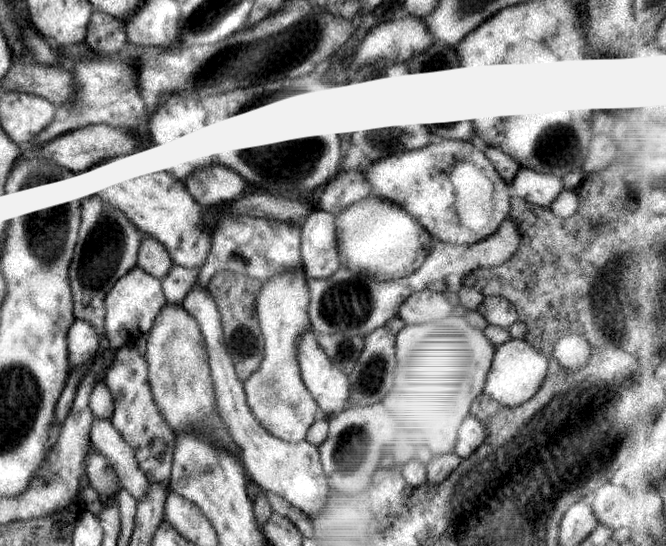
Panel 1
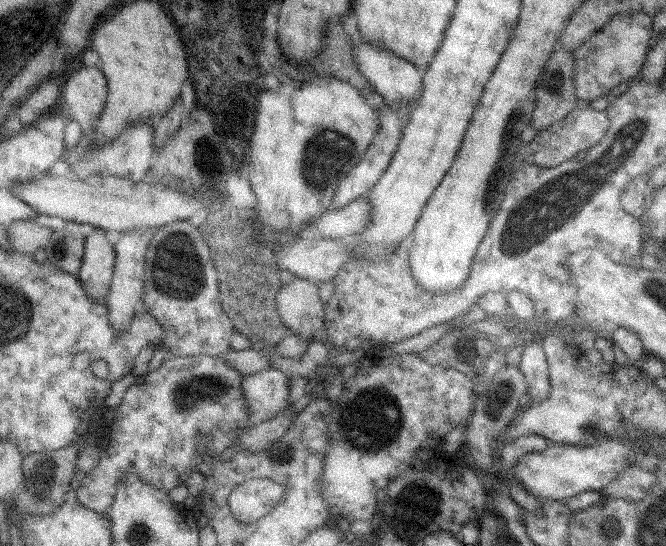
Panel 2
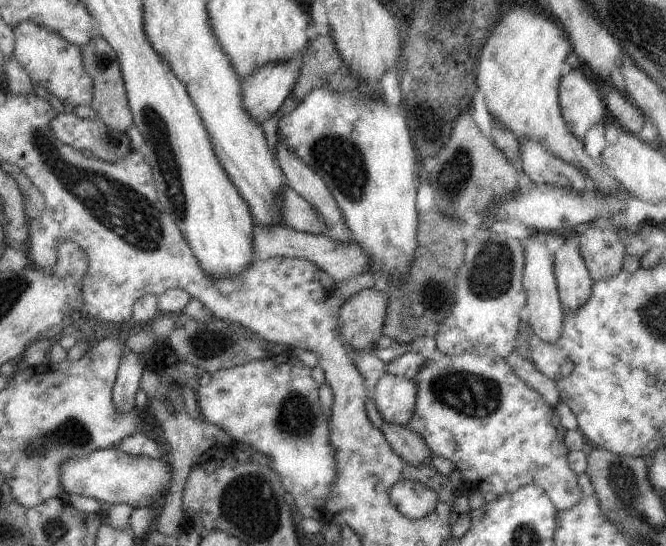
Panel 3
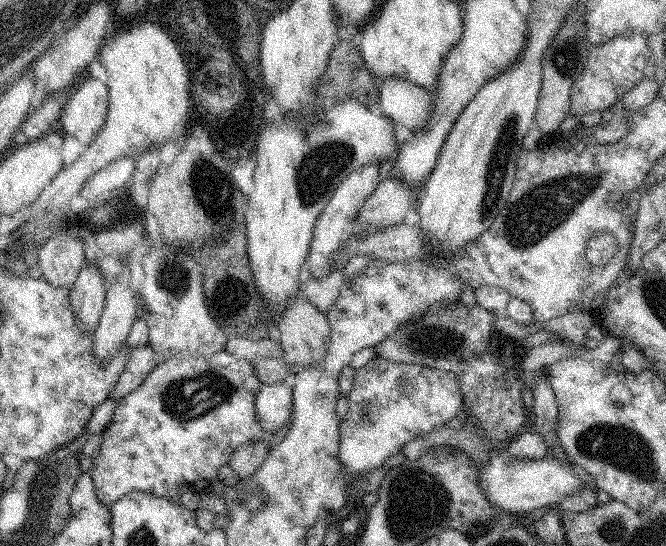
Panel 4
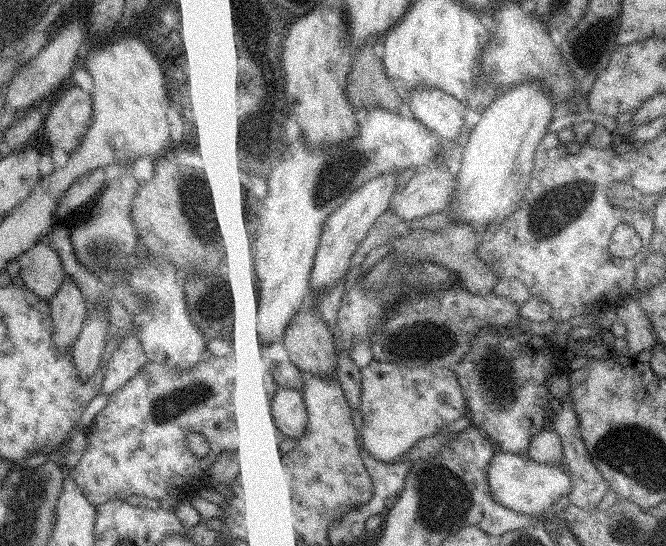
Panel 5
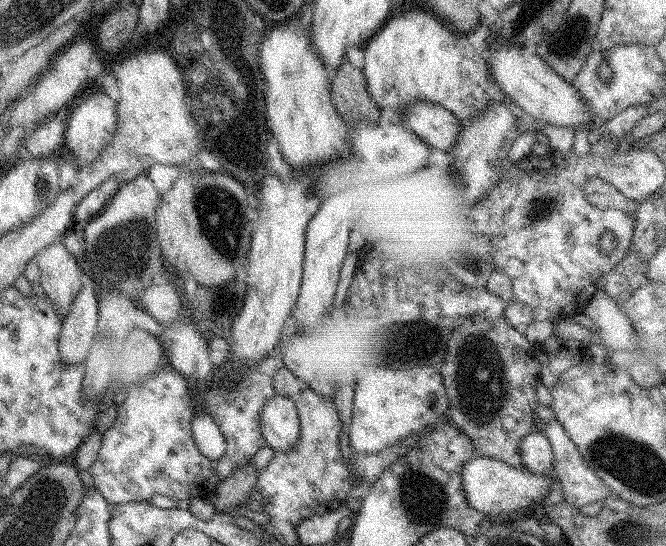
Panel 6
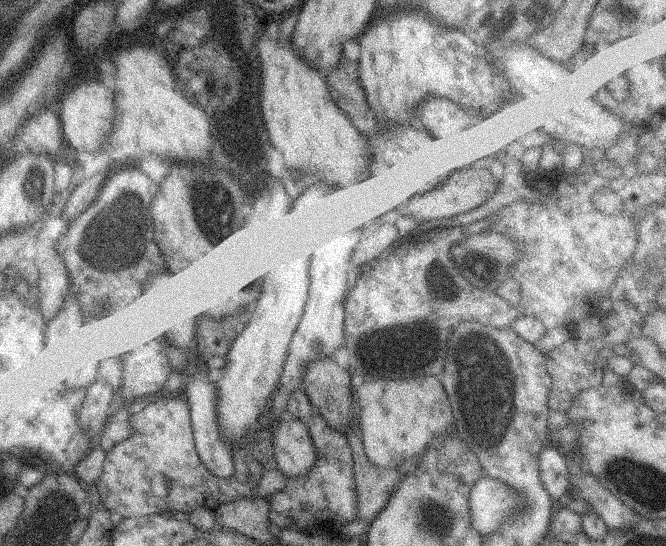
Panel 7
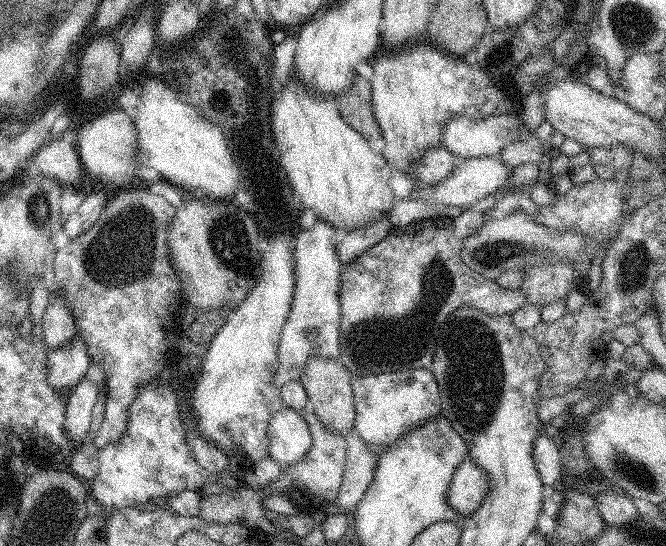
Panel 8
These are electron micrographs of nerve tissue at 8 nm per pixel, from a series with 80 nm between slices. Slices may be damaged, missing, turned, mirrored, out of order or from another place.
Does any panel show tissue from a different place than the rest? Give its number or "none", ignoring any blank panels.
1

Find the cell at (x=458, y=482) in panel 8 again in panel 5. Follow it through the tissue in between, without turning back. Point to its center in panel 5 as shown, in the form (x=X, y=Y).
(x=516, y=483)

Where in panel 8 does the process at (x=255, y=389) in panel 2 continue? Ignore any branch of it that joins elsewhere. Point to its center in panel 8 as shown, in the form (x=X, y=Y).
(x=288, y=439)

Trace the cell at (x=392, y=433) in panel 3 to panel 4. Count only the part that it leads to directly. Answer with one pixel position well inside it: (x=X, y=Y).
(x=247, y=459)

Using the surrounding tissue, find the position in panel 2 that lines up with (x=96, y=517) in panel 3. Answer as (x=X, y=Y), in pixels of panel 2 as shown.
(x=569, y=517)

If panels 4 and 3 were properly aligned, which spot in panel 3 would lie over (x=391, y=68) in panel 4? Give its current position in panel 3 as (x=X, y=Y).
(x=274, y=68)

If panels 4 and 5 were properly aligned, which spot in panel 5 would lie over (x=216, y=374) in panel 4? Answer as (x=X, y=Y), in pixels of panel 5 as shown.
(x=203, y=375)

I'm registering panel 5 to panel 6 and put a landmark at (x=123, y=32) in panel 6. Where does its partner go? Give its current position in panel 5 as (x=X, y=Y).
(x=104, y=34)

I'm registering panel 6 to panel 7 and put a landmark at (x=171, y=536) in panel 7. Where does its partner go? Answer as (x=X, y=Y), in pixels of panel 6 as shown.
(x=164, y=524)

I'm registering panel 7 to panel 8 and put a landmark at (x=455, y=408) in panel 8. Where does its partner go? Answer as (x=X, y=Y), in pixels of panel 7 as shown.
(x=463, y=422)

